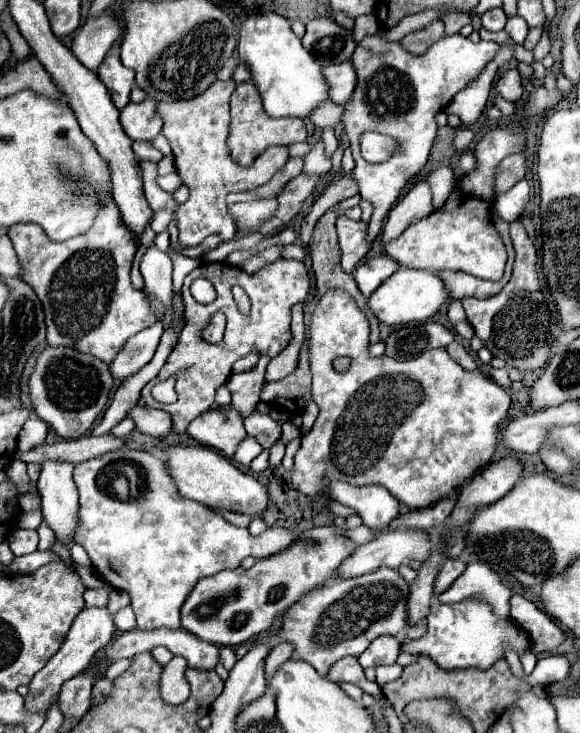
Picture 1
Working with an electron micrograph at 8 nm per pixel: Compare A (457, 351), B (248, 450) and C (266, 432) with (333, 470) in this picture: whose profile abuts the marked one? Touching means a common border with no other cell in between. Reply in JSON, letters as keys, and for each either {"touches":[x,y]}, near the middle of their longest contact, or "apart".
{"A":{"touches":[458,363]},"B":"apart","C":"apart"}

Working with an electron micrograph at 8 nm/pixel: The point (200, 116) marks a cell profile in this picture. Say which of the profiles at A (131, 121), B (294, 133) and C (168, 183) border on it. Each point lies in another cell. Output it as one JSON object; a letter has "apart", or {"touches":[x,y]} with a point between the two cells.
{"A":{"touches":[161,119]},"B":{"touches":[228,135]},"C":{"touches":[179,177]}}

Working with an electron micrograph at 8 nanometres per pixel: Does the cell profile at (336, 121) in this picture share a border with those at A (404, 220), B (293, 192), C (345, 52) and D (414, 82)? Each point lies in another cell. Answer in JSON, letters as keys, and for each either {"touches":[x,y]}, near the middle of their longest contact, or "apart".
{"A":"apart","B":"apart","C":"apart","D":{"touches":[342,117]}}

